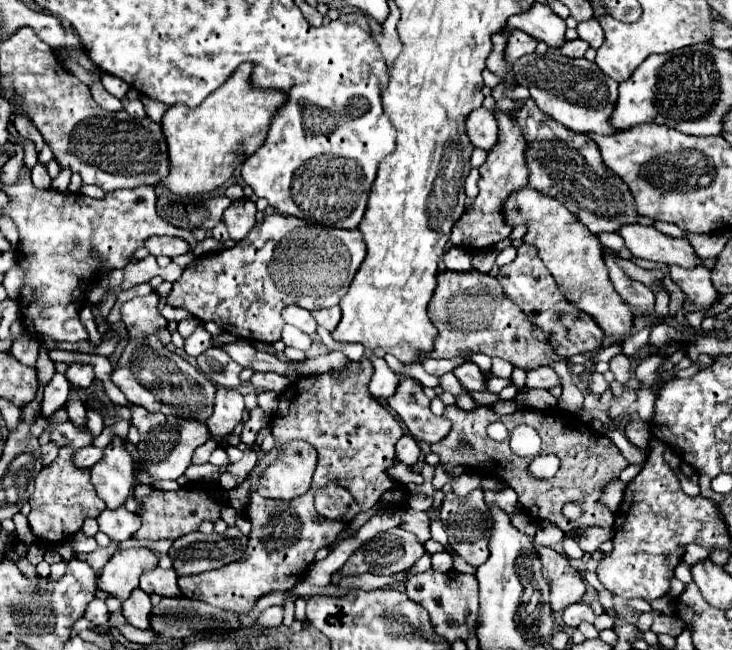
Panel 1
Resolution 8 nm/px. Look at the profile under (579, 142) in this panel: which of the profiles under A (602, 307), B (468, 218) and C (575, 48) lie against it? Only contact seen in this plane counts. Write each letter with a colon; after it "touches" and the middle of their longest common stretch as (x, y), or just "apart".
A: touches (565, 207)
B: touches (525, 145)
C: apart

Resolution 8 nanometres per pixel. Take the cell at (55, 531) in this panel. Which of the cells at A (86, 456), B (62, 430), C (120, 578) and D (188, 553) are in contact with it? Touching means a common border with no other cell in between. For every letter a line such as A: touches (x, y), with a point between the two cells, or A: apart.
A: touches (76, 465)
B: touches (68, 446)
C: apart
D: apart

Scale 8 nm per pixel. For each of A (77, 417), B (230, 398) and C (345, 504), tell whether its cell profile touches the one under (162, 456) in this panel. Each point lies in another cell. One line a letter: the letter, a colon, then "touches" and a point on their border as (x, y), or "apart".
A: apart
B: touches (208, 430)
C: apart

